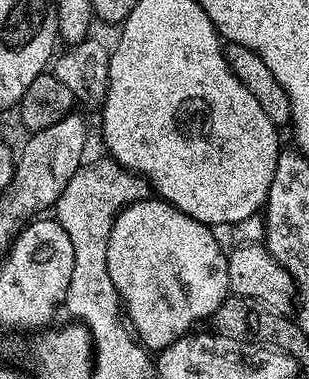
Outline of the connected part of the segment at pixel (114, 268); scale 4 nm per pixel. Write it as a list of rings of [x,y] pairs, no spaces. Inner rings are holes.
[[[143,197],[136,203],[130,203],[127,207],[122,208],[114,218],[114,224],[108,237],[108,277],[112,277],[112,285],[116,285],[116,293],[121,306],[124,308],[125,318],[132,328],[137,342],[151,352],[157,353],[164,350],[168,345],[172,345],[181,335],[197,328],[201,324],[198,323],[201,319],[209,320],[213,316],[214,310],[223,303],[227,295],[231,294],[230,282],[228,281],[228,255],[225,250],[222,252],[222,247],[214,235],[217,235],[215,228],[188,217],[188,213],[176,209],[171,203],[157,197],[151,197],[151,199]]]

